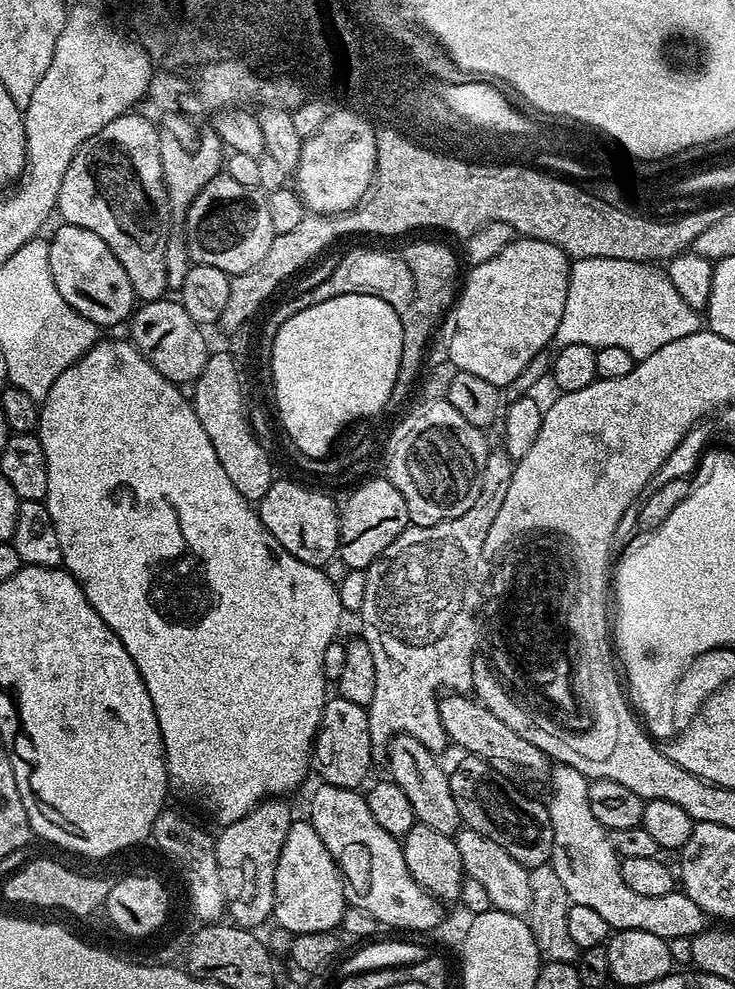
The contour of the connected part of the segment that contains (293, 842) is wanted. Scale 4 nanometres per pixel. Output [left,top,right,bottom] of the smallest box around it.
[272,819,345,934]

